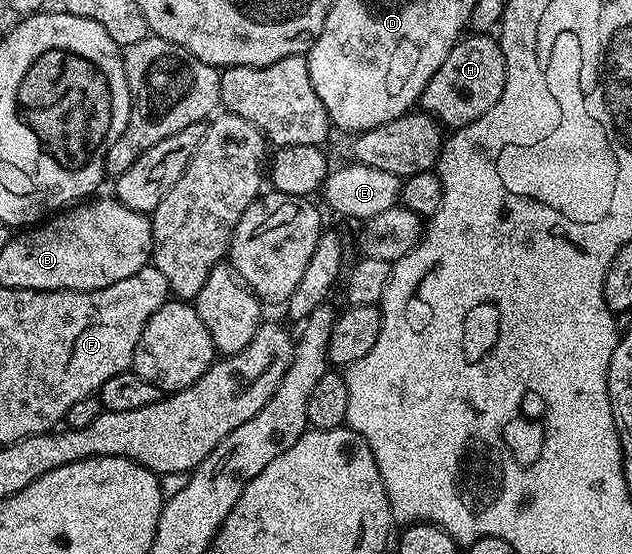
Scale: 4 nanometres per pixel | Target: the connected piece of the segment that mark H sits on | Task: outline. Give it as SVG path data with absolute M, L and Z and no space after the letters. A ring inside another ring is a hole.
M476 32L459 39L425 85L418 104L425 113L438 119L441 125L455 130L474 123L484 112L488 112L492 104L499 102L506 78L507 68L501 43L493 35Z

